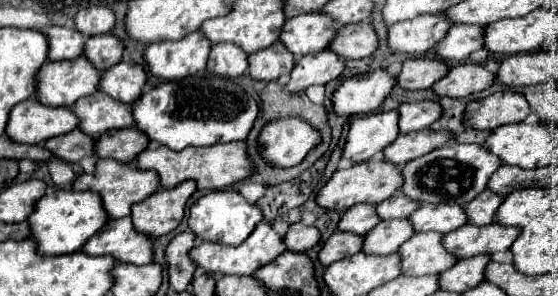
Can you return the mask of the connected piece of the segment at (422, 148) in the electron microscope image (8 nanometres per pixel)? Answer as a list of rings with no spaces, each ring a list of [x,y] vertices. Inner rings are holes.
[[[418,131],[418,133],[398,135],[398,139],[382,151],[382,159],[396,165],[396,167],[402,167],[402,163],[416,159],[418,155],[424,155],[426,151],[432,151],[434,147],[444,145],[450,139],[452,139],[452,135],[446,131],[440,131],[440,133]]]

